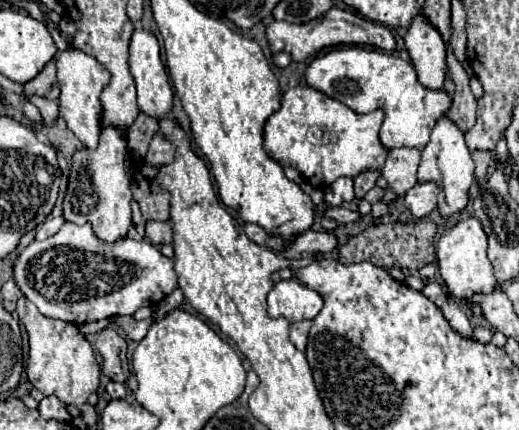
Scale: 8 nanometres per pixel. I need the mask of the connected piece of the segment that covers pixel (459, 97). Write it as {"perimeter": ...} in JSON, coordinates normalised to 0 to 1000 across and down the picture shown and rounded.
{"perimeter":[[[861,109],[861,156],[865,156],[865,174],[873,184],[873,193],[881,198],[877,221],[873,221],[873,244],[865,253],[865,277],[892,305],[900,309],[919,277],[919,235],[908,216],[904,202],[904,179],[896,170],[896,160],[888,156],[888,147],[877,137],[873,119]]]}

